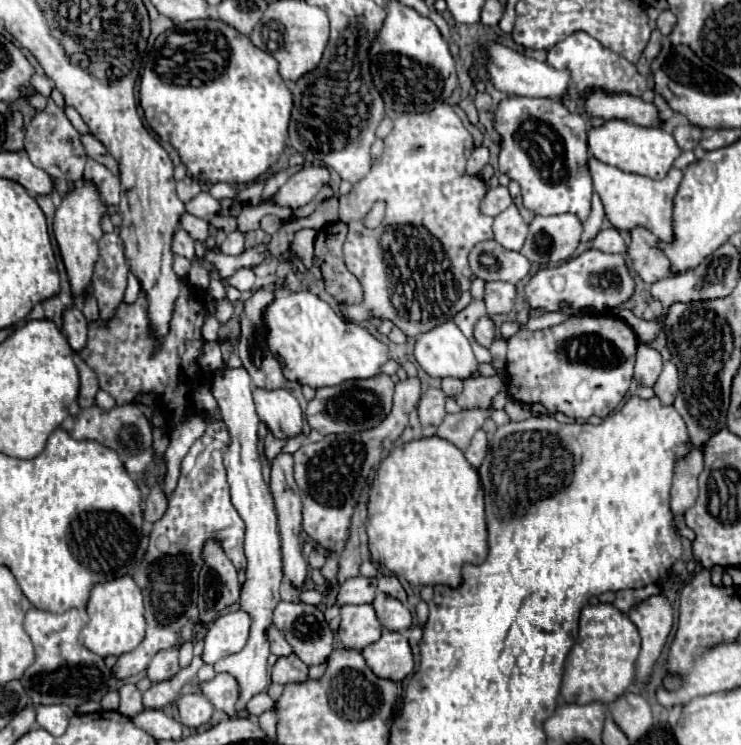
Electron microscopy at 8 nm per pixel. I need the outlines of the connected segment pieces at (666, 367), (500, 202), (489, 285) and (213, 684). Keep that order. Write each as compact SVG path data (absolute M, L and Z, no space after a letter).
M671 361L663 363L663 371L653 391L655 391L655 397L661 401L661 405L673 405L675 395L679 391L679 379L677 379L677 367Z
M499 185L499 187L491 189L491 191L487 191L485 199L481 201L481 213L483 215L489 215L489 217L495 217L501 211L505 211L511 203L513 203L513 199L511 199L507 187L501 187Z
M487 281L483 301L489 315L509 313L515 301L515 285L503 283L503 281Z
M217 673L211 681L199 681L199 689L213 703L215 709L225 711L229 717L236 715L235 704L239 697L239 687L231 675Z

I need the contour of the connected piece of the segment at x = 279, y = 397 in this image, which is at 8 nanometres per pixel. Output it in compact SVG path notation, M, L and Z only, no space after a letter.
M253 391L259 419L277 439L293 439L303 433L303 411L299 401L287 391Z

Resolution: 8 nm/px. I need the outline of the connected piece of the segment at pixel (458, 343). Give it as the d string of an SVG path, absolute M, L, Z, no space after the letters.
M447 321L431 331L427 331L427 335L421 335L415 343L415 359L421 365L421 369L437 379L445 379L445 377L453 377L453 379L469 379L477 373L477 359L471 351L471 343L467 341L467 337L459 331L459 327L453 321Z

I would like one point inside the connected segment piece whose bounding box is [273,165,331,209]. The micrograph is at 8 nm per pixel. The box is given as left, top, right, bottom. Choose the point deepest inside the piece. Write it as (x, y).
(307, 182)

